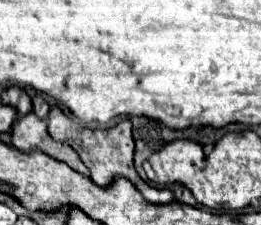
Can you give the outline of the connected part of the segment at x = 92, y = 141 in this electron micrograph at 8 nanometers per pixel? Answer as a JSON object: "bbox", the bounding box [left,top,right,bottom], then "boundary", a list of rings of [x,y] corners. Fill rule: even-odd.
{"bbox":[48,106,174,204],"boundary":[[[54,106],[50,110],[48,132],[50,132],[50,136],[54,140],[68,142],[78,152],[78,156],[82,158],[82,162],[88,166],[90,178],[92,178],[94,184],[98,184],[98,186],[112,186],[112,182],[116,180],[116,176],[124,176],[124,178],[128,178],[140,190],[140,194],[148,202],[154,202],[154,204],[174,202],[174,192],[172,190],[168,190],[168,188],[160,188],[160,190],[158,188],[152,188],[134,170],[134,164],[132,164],[134,140],[132,140],[132,124],[130,122],[120,122],[120,124],[116,124],[112,128],[106,128],[106,130],[90,130],[90,128],[84,128],[84,126],[72,122],[58,106]]]}

